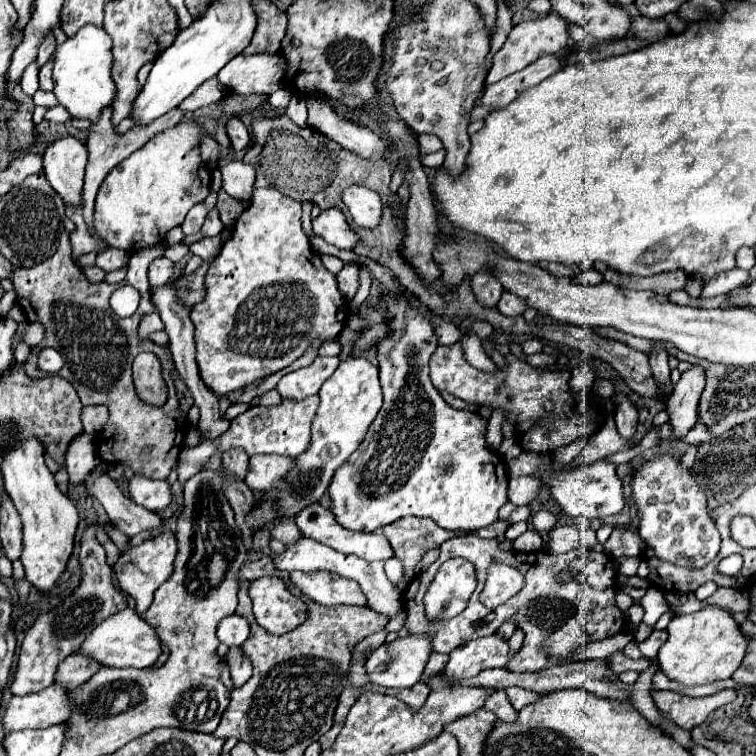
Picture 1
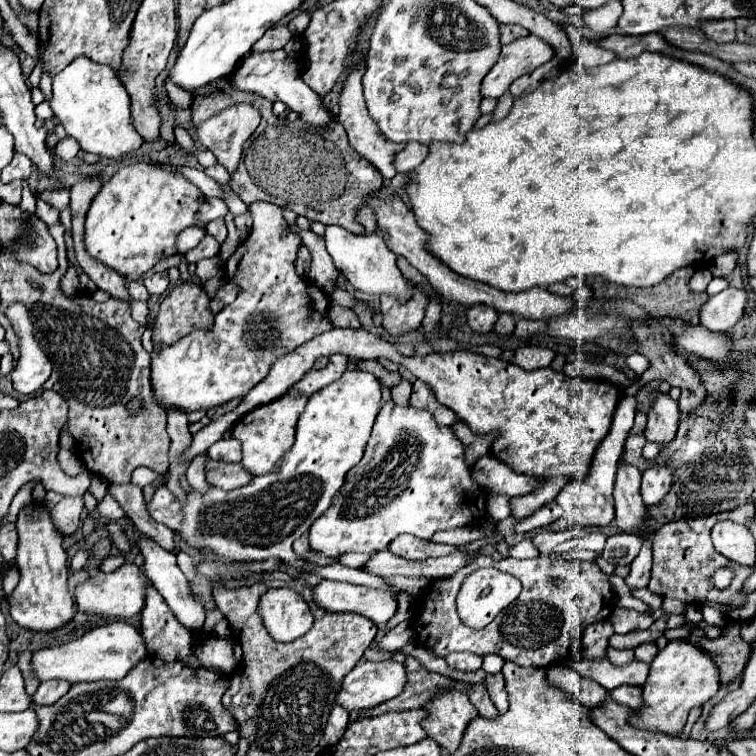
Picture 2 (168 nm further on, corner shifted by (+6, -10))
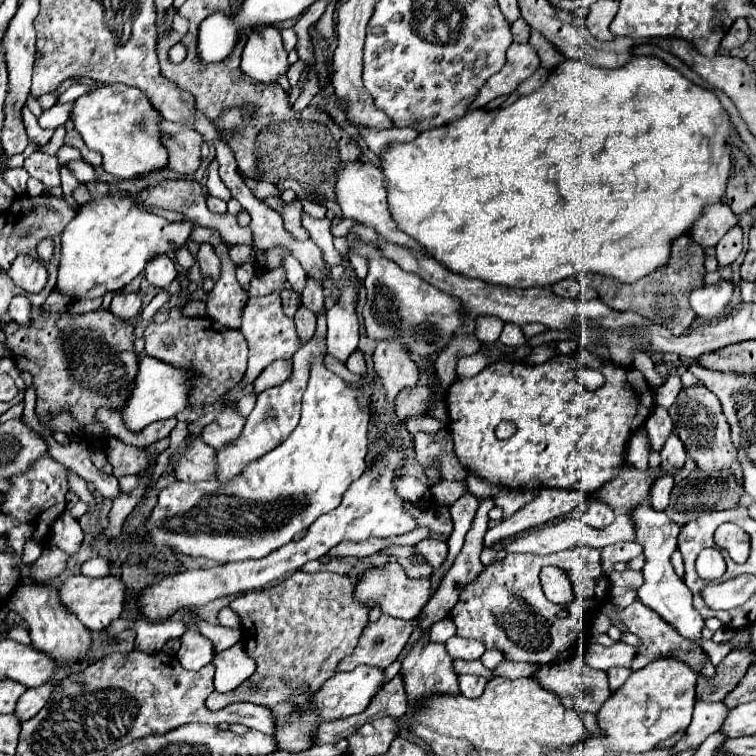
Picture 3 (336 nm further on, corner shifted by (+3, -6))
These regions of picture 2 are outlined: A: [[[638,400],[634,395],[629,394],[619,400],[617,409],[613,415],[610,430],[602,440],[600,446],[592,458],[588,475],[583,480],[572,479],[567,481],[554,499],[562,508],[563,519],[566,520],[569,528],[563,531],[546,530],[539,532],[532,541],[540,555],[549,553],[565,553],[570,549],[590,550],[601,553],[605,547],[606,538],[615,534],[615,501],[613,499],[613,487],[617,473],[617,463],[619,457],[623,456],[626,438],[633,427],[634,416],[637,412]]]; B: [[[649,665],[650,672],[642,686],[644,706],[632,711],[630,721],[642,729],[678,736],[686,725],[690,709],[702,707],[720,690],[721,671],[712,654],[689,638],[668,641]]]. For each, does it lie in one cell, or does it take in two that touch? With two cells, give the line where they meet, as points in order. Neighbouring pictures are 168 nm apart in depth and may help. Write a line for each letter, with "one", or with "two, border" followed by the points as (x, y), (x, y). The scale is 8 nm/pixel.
A: two, border (612, 526), (587, 528), (575, 525), (569, 528)
B: one

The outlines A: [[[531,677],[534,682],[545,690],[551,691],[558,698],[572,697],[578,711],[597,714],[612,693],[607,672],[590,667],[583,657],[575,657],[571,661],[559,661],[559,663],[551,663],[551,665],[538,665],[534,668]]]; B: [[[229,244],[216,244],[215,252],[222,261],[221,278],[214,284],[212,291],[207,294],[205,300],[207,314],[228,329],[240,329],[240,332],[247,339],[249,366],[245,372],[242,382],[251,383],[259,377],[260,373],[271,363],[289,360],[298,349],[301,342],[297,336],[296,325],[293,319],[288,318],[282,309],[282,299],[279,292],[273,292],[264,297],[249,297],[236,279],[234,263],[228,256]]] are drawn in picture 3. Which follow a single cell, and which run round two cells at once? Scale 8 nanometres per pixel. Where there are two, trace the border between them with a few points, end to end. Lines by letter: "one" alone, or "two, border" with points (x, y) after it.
A: one
B: two, border (250, 297), (242, 311), (240, 328)

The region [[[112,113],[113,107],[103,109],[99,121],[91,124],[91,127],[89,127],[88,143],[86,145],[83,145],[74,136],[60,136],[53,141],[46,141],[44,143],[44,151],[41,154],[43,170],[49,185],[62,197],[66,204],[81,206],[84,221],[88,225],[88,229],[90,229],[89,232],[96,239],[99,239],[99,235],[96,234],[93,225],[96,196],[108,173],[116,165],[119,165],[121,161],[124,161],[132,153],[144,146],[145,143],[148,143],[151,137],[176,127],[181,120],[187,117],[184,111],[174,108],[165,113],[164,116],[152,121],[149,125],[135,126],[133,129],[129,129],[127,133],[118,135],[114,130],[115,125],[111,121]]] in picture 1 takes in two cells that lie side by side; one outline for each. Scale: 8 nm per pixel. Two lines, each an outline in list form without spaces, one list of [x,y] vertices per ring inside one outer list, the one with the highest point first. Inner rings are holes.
[[[113,107],[103,109],[103,113],[100,116],[99,121],[91,124],[91,127],[89,127],[88,143],[85,145],[88,151],[88,163],[87,167],[85,167],[81,208],[83,211],[84,221],[86,222],[86,225],[88,225],[88,229],[90,229],[89,232],[96,237],[96,239],[99,239],[99,235],[96,234],[93,225],[96,196],[104,182],[104,179],[108,176],[108,173],[110,173],[116,165],[119,165],[121,161],[124,161],[124,159],[128,158],[128,156],[132,155],[132,153],[138,151],[138,149],[144,146],[145,143],[148,143],[151,137],[176,127],[181,120],[186,119],[187,117],[184,111],[174,108],[171,111],[168,111],[168,113],[165,113],[164,116],[160,116],[155,121],[152,121],[149,125],[135,126],[133,129],[129,129],[127,133],[118,135],[114,130],[115,125],[113,125],[111,121],[112,113]]]
[[[60,136],[44,143],[43,170],[52,189],[66,204],[81,206],[88,151],[74,136]]]

